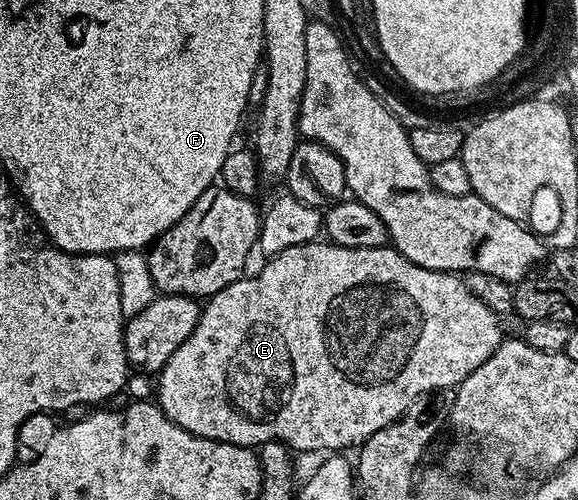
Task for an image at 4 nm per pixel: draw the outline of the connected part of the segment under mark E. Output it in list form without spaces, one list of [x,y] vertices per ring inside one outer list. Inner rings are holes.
[[[314,241],[293,245],[264,263],[264,267],[252,279],[241,278],[202,304],[193,333],[181,341],[181,349],[177,349],[177,353],[173,353],[173,357],[169,357],[169,361],[165,361],[157,373],[157,406],[169,421],[189,433],[252,449],[265,443],[283,443],[295,453],[343,453],[348,450],[346,447],[358,448],[366,439],[373,437],[377,429],[385,429],[397,421],[407,412],[411,403],[436,391],[458,387],[469,373],[473,373],[473,369],[477,369],[477,365],[489,361],[491,354],[505,338],[505,332],[499,328],[500,316],[491,311],[485,301],[479,301],[473,293],[469,293],[466,282],[458,274],[425,269],[409,261],[390,245],[353,249],[330,241]]]

